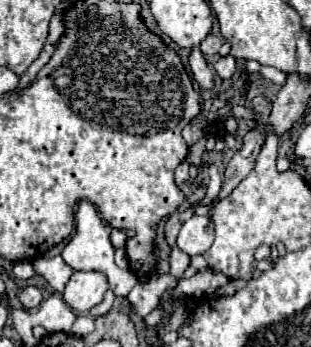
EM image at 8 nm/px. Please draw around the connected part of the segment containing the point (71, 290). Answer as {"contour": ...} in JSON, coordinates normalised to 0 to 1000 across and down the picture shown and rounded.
{"contour":[[[283,781],[283,787],[238,787],[212,821],[212,839],[199,844],[206,850],[206,867],[238,890],[238,896],[257,896],[257,902],[283,902],[296,885],[309,885],[334,844],[347,833],[347,810],[328,787],[309,787],[309,781]]]}

